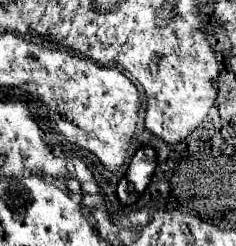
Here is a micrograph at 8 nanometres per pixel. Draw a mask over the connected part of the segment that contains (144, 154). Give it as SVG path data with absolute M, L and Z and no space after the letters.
M142 147L136 151L136 155L132 157L130 161L130 167L128 167L128 173L126 173L126 179L128 183L132 183L134 191L138 195L142 195L152 179L152 173L154 173L154 167L156 167L156 153L152 147Z

